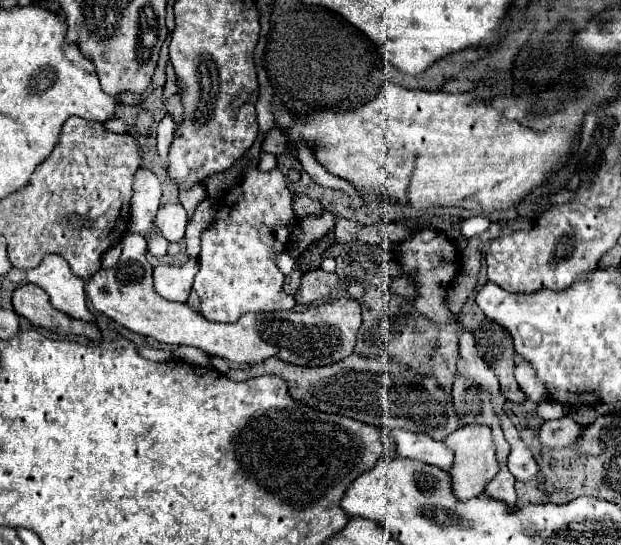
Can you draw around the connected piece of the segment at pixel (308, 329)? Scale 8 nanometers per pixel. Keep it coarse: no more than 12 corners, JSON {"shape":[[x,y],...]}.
{"shape":[[141,233],[85,281],[99,313],[231,363],[331,365],[361,327],[355,299],[213,323],[163,299]]}

